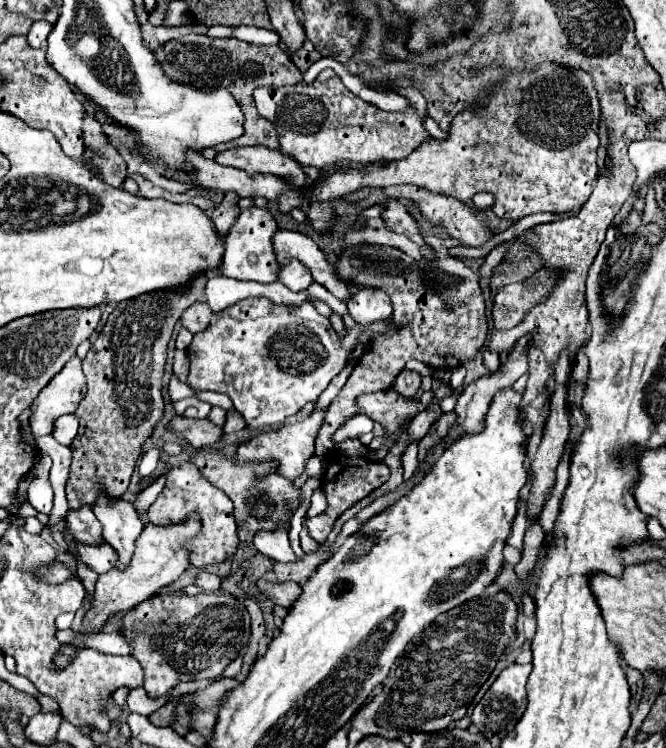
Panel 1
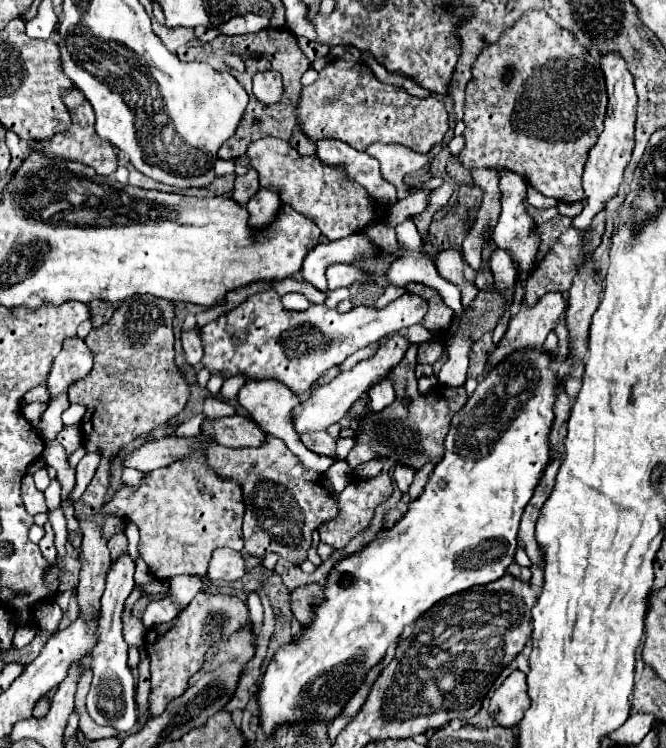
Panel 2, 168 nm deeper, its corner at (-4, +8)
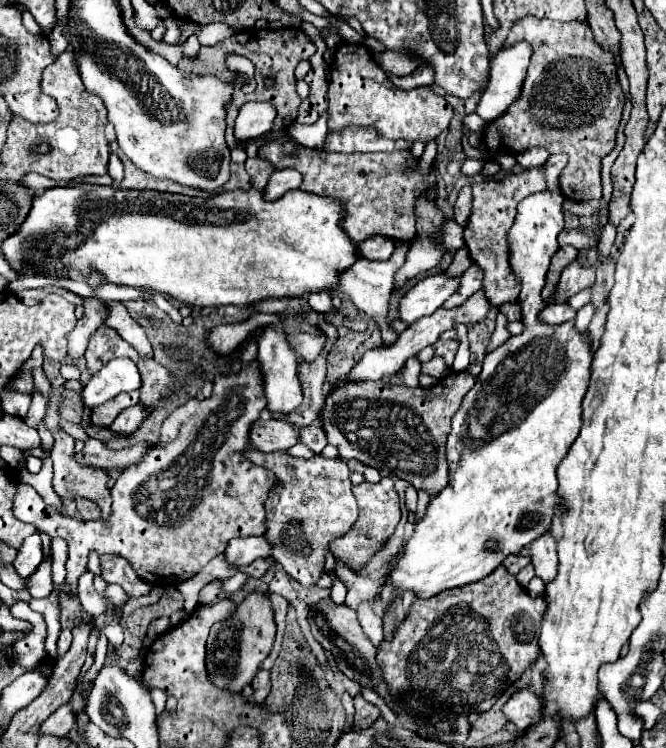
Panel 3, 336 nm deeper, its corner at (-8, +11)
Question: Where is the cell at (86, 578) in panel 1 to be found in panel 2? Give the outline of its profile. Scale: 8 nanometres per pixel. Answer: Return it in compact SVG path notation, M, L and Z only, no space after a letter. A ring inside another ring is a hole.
M89 452L89 454L85 454L81 458L81 462L77 464L77 484L75 484L73 492L71 492L71 498L73 500L77 500L85 492L85 488L91 482L97 466L99 466L99 452L97 454L95 452Z

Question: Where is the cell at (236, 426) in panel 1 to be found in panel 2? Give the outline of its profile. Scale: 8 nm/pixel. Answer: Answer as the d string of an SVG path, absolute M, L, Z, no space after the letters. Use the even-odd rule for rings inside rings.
M207 398L207 400L203 402L203 414L205 414L209 420L213 420L213 418L223 418L223 416L235 414L235 408L233 408L231 404L219 400L219 398Z

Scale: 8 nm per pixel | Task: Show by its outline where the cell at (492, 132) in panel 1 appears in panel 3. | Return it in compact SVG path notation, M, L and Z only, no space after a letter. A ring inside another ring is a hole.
M527 15L515 21L503 47L515 45L517 41L527 41L533 47L533 57L523 83L523 91L519 99L501 117L485 125L483 147L487 149L489 155L495 157L499 153L517 155L531 147L543 147L549 153L565 153L569 161L559 177L559 187L563 195L571 201L601 199L601 159L607 153L611 153L611 149L615 147L615 133L625 103L625 95L619 85L619 77L615 73L613 57L601 51L601 47L593 39L589 25L585 23L561 23L553 19Z

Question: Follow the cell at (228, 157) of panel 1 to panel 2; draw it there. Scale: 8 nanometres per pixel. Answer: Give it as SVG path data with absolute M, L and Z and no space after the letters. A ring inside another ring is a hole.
M261 138L255 144L249 146L247 156L251 158L251 166L259 172L259 184L265 188L275 188L281 192L281 200L291 204L297 212L303 212L303 216L311 218L319 228L321 234L327 236L329 240L339 240L351 234L361 232L367 228L373 220L385 220L387 218L387 208L383 208L377 200L373 200L363 186L353 182L343 166L329 166L323 164L317 156L301 156L295 148L289 146L289 142L279 140L279 138Z

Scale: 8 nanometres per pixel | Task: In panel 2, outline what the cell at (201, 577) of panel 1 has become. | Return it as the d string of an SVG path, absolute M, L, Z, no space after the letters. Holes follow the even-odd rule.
M217 548L209 562L209 580L225 580L233 582L245 574L245 560L243 554L231 548Z

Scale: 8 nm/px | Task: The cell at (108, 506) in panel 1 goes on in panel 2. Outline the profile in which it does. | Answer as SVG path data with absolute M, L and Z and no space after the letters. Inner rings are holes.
M129 554L121 556L115 562L115 568L107 574L105 592L101 596L101 618L95 632L97 644L91 648L91 670L93 670L93 682L85 700L87 714L95 720L99 726L113 726L117 732L129 732L137 722L135 712L135 680L127 666L127 642L123 638L123 620L121 612L125 606L125 600L129 598L135 582L133 582L135 564L131 562Z

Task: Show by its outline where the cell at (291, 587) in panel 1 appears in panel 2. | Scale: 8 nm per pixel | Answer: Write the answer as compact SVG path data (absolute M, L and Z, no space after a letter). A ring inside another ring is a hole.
M317 584L297 588L291 594L291 608L293 608L293 614L299 620L299 624L307 626L313 622L315 608L321 604L321 600L323 600L323 588Z

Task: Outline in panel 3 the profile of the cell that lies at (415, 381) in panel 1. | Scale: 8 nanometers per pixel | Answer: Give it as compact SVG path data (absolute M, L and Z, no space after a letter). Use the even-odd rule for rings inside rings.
M435 355L431 361L423 363L423 369L421 369L421 373L427 373L429 377L435 377L435 379L441 379L447 371L449 371L449 367L447 367L445 361L443 361L441 357L437 357L437 355Z

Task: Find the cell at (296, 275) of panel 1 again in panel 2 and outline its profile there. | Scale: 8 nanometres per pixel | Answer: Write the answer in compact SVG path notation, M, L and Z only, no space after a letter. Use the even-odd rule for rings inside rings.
M353 234L335 242L321 242L307 254L301 274L317 290L327 292L325 270L331 264L355 264L357 260L373 258L379 254L383 254L383 250L365 234Z

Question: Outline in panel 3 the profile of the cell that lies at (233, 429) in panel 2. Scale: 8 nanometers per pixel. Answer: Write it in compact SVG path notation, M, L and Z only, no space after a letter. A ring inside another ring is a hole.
M259 417L253 425L251 425L251 433L249 433L249 441L253 449L271 453L271 451L281 451L281 449L289 449L293 447L299 437L293 425L289 425L283 419L275 419L275 417Z

